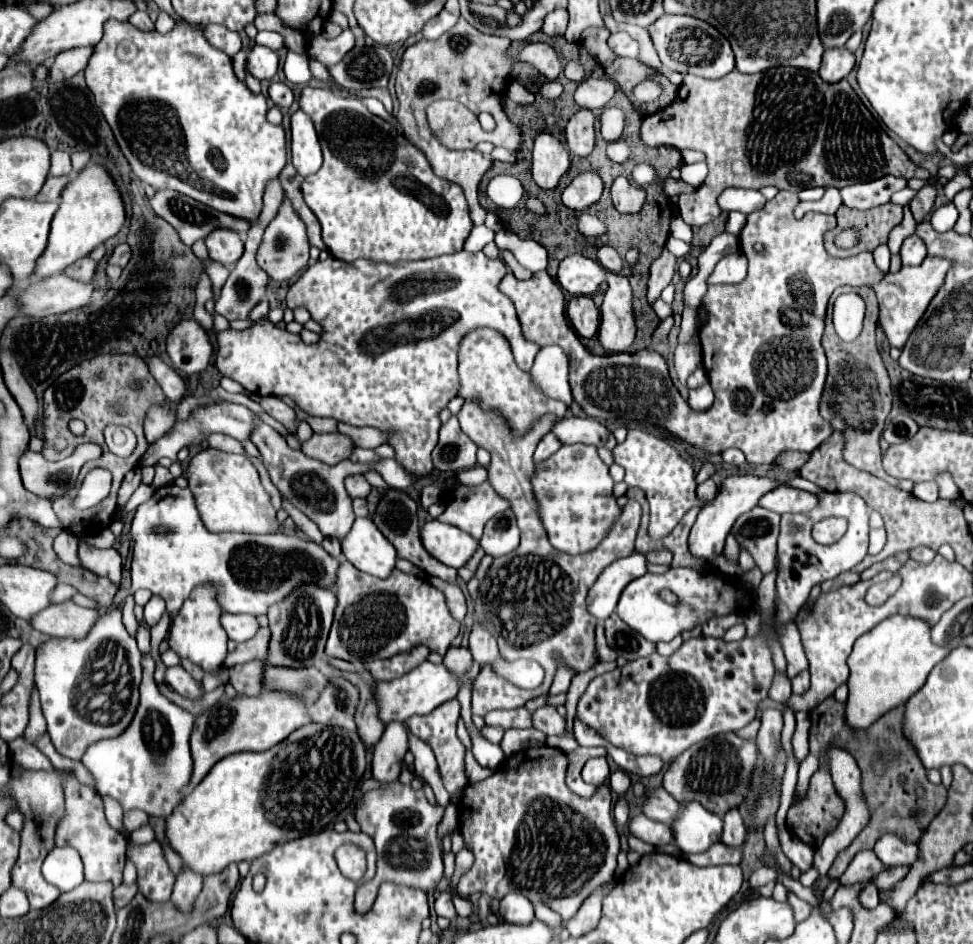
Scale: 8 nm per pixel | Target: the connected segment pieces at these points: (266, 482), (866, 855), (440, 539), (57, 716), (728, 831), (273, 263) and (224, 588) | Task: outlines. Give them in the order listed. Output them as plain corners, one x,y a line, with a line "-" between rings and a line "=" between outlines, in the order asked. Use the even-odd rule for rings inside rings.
251,457
250,460
253,463
253,465
256,467
256,469
260,475
261,483
262,483
265,491
267,491
267,493
269,493
269,495
271,496
271,502
273,503
273,507
275,507
276,511
282,509
281,495
280,495
278,489
275,487
275,485
271,482
269,474
265,468
261,458
=
859,851
845,873
839,877
841,885
851,885
851,883
871,883
871,875
875,871
883,871
883,863
877,861
877,855
873,851
=
439,519
427,521
421,529
421,541
427,547
427,551
431,555
435,555
435,559
439,559
441,563
449,565
449,567
465,567
467,561
471,559
471,555
477,551
479,541
475,541
469,533
441,523
=
121,611
105,613
83,641
49,639
37,649
35,683
41,693
41,711
47,721
47,733
55,749
71,759
81,759
89,743
107,737
119,737
133,721
139,705
141,683
141,651
135,639
121,623
-
103,641
117,641
127,651
129,663
113,663
113,671
105,671
109,663
89,663
89,657
=
729,811
723,817
723,839
721,843
725,843
727,847
743,847
747,841
747,827
743,823
743,817
739,811
=
283,199
283,205
279,207
277,217
269,223
269,227
267,227
267,231
263,235
263,241
259,245
259,251
257,251
257,257
255,259
257,259
257,265
273,281
289,281
299,271
303,271
307,267
307,261
309,261
309,241
307,241
305,225
295,215
295,211
291,211
291,203
287,203
287,199
=
165,485
155,489
153,497
145,503
141,503
135,511
129,539
133,539
133,563
131,563
131,575
133,575
133,591
137,589
149,589
153,595
159,595
167,603
169,615
175,615
185,599
191,595
191,591
199,585
213,585
217,591
217,601
223,611
227,613
249,613
249,615
261,615
267,613
267,607
271,603
277,603
299,579
315,579
315,583
323,583
327,587
335,585
335,571
339,567
339,561
333,559
321,545
313,541
303,541
297,535
243,535
243,533
223,533
215,535
209,533
199,517
199,511
195,507
195,499
189,487
177,487
177,485
-
157,529
165,529
165,533
157,533

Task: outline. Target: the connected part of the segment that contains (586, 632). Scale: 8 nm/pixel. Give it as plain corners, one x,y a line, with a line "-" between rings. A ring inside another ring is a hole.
463,403
461,411
457,413
457,419
463,427
463,431
479,445
485,447
491,453
491,465
489,465
489,483
499,491
499,495
507,497
511,501
511,509
517,515
517,523
521,529
521,545
503,555
497,557
485,577
485,581
479,587
479,597
475,603
475,617
483,627
493,631
493,635
499,641
499,653
507,661
515,659
535,659
545,669
545,679
537,689
525,691
515,687
513,683
505,681
501,675
493,671
493,667
485,667
477,679
473,681
473,693
471,693
471,713
485,717
489,711
495,709
517,709
523,707
529,699
547,695
553,677
557,673
559,663
555,661
555,655
559,655
567,667
571,667
575,673
587,671
591,665
595,665
599,659
595,655
595,617
587,611
587,591
597,581
599,573
613,563
619,557
627,557
635,551
635,535
641,521
641,507
635,501
627,501
623,507
621,517
611,527
607,537
595,547
593,551
587,551
583,555
569,555
563,551
557,551
545,533
545,527
539,517
539,503
533,493
531,475
535,475
533,465
533,451
543,435
551,431
551,425
559,421
557,415
543,415
539,417
531,429
527,429
523,435
515,435
509,427
507,419
497,409
483,409
475,403
-
499,597
511,597
507,605
499,603
-
543,629
555,629
553,635
543,637

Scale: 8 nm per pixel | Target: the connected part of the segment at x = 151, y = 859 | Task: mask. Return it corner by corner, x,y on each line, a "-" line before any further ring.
151,841
147,845
131,845
127,847
127,857
137,867
137,883
139,891
151,901
167,901
173,893
175,873
169,869
161,843

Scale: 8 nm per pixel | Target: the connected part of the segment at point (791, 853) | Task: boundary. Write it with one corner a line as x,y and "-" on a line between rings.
783,819
783,835
781,835
781,845
783,845
783,853
789,857
789,861
799,867
799,871
807,871
813,865
813,849
809,849
803,841
799,841
795,835
791,835
785,827
785,819

